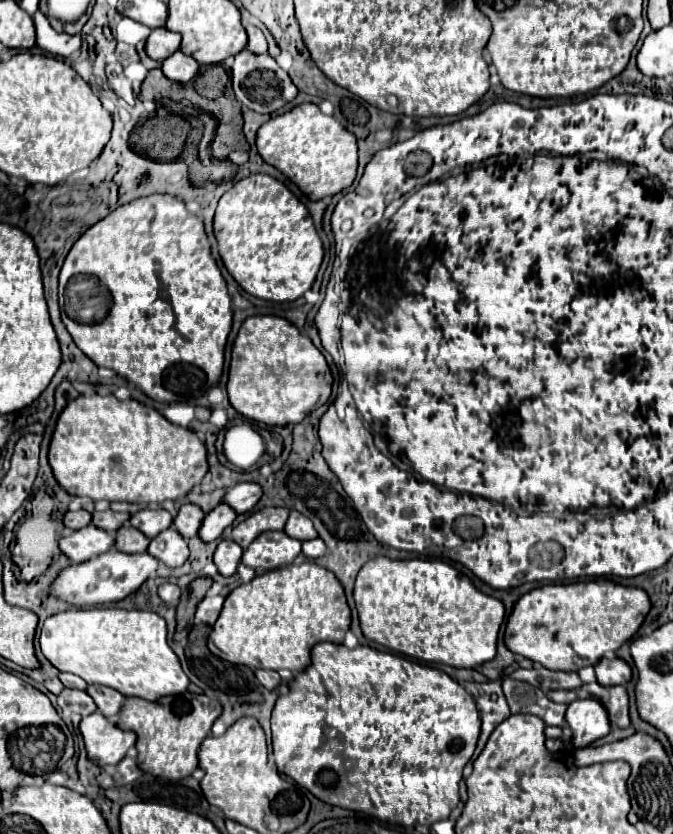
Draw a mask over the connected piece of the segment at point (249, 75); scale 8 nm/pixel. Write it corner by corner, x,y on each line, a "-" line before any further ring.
247,49
237,53
235,63
231,67
231,79
233,79
233,91
239,99
239,103
247,105
249,109
253,109
257,113
271,115
297,97
297,87
293,85
289,75
277,65
277,61
269,53
255,55

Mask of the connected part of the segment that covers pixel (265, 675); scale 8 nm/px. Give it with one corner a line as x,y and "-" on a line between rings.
255,671
255,677
267,689
275,689
279,685
279,681
281,681
281,677
279,677
277,671

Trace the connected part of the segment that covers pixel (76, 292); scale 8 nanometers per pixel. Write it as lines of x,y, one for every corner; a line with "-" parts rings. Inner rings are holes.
149,195
140,197
117,207
113,213
109,213
105,219
101,219
99,223
95,223
93,227
89,227
71,247
63,269
61,269
58,277
58,300
61,308
61,321
65,323
69,335
73,337
75,345
99,367
109,367
113,371
117,371
121,377
125,377
129,383
135,383
147,397
155,399
155,401
189,401
195,397
201,397
207,393
207,389
219,379
221,371
223,371
223,351
225,351
225,343
227,343
227,335
231,331
231,297
227,293
227,285
225,279
215,263
215,259
211,257
211,245
209,239
205,235
203,223
191,215
185,209
185,203
177,197
171,195

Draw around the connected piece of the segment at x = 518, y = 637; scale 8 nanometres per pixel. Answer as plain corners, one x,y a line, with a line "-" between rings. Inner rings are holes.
607,579
577,581
565,585
543,585
525,593
513,607
505,625
505,645
511,653
517,653
529,661
541,663
545,669
555,671
579,671
587,665
595,665
601,657
615,653
625,641
629,641
641,627
651,603
643,589
623,587

